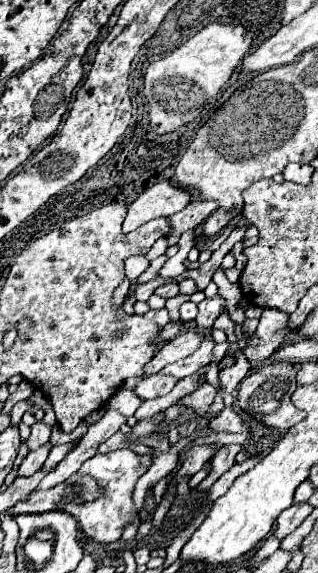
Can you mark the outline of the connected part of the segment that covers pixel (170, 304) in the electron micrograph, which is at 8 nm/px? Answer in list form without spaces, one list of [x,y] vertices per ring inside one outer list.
[[[179,294],[179,296],[175,296],[175,298],[169,298],[169,300],[167,300],[165,308],[169,310],[169,316],[171,316],[171,320],[179,318],[179,306],[181,306],[183,302],[187,302],[187,300],[189,300],[189,298],[187,298],[185,294]]]

